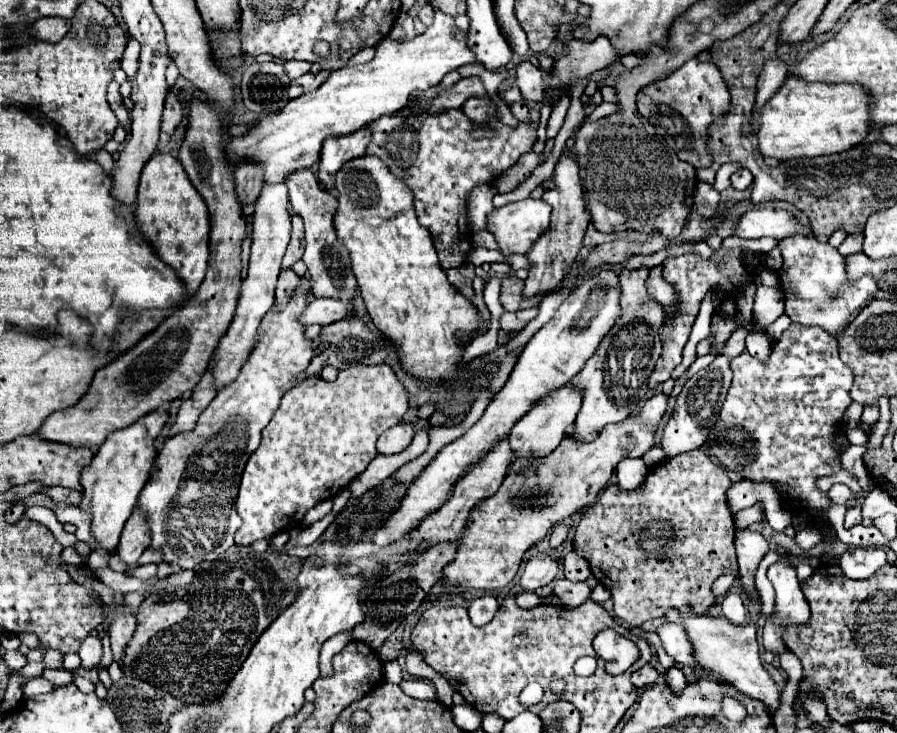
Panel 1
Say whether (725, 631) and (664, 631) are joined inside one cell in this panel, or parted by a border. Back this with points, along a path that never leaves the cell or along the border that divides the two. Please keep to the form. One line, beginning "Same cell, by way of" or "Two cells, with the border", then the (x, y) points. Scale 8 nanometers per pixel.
Two cells, with the border (666, 622), (684, 624), (699, 664), (718, 672), (728, 680), (728, 683)

